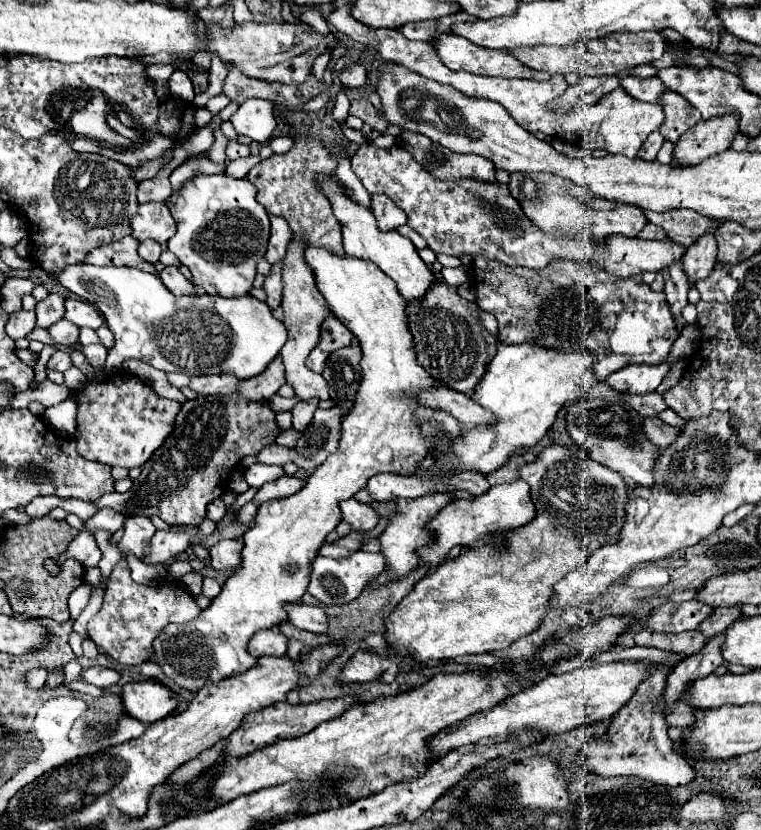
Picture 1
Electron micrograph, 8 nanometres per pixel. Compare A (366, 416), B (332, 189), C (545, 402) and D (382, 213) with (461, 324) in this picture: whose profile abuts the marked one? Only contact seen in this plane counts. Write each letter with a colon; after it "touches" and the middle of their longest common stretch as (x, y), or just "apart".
A: touches (414, 347)
B: touches (426, 293)
C: touches (486, 369)
D: apart

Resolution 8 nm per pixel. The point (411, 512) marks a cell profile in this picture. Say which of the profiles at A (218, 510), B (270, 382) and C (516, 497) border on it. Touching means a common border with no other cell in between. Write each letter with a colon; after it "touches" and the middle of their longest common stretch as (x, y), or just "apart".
A: apart
B: apart
C: touches (430, 531)

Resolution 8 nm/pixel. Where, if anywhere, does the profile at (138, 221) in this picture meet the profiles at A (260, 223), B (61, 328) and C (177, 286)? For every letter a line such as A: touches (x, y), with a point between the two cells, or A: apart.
A: touches (174, 222)
B: apart
C: apart

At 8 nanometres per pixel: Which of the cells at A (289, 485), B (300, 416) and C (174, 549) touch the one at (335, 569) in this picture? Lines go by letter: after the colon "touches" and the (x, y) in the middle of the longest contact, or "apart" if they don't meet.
A: apart
B: apart
C: apart

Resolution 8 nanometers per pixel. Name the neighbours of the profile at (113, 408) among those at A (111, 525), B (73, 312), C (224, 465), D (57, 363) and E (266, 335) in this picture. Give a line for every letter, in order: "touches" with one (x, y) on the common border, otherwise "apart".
A: apart
B: apart
C: touches (167, 438)
D: apart
E: touches (105, 376)

